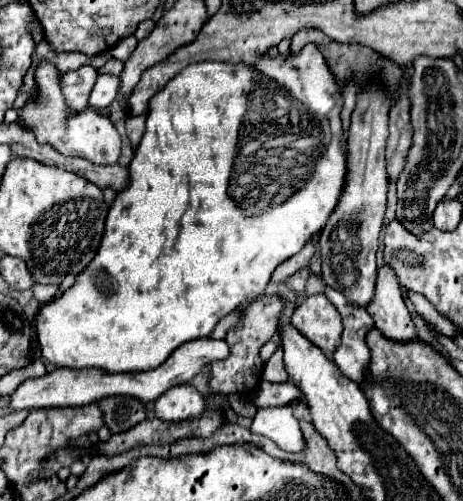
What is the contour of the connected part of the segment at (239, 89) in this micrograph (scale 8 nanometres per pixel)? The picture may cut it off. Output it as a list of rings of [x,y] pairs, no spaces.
[[[306,45],[300,55],[278,55],[276,59],[270,59],[266,55],[254,67],[202,63],[190,65],[180,71],[178,77],[174,77],[174,81],[170,81],[170,85],[166,85],[166,89],[156,93],[150,101],[146,133],[130,163],[130,185],[116,195],[108,211],[106,233],[94,261],[78,275],[78,281],[72,289],[68,289],[62,297],[56,297],[54,301],[42,305],[36,315],[36,331],[42,357],[52,365],[70,369],[104,367],[110,373],[138,373],[156,369],[176,347],[192,339],[208,337],[224,315],[262,295],[272,271],[282,261],[298,253],[306,245],[306,241],[310,241],[310,237],[326,225],[338,201],[338,193],[342,193],[342,183],[346,177],[346,153],[340,147],[340,109],[342,95],[316,45]]]

